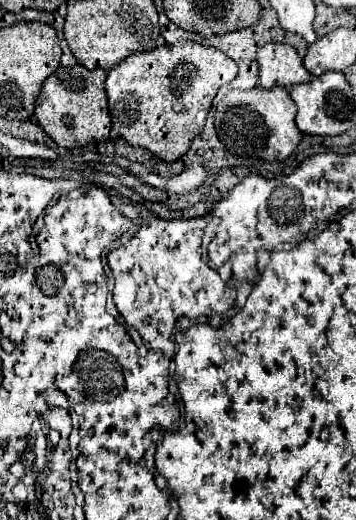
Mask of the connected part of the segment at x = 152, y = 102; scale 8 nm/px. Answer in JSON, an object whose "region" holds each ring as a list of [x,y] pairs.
{"region":[[[193,40],[157,46],[119,62],[107,74],[109,114],[113,134],[125,138],[131,146],[145,148],[165,162],[181,158],[191,140],[201,134],[211,102],[221,84],[237,76],[237,64],[219,48],[201,46]]]}

